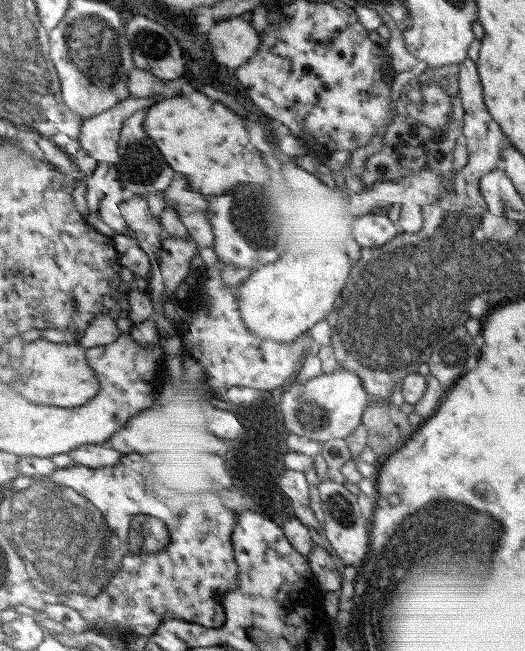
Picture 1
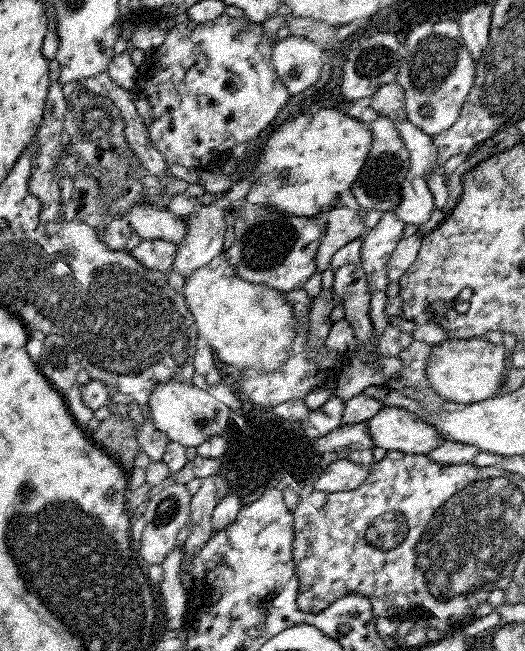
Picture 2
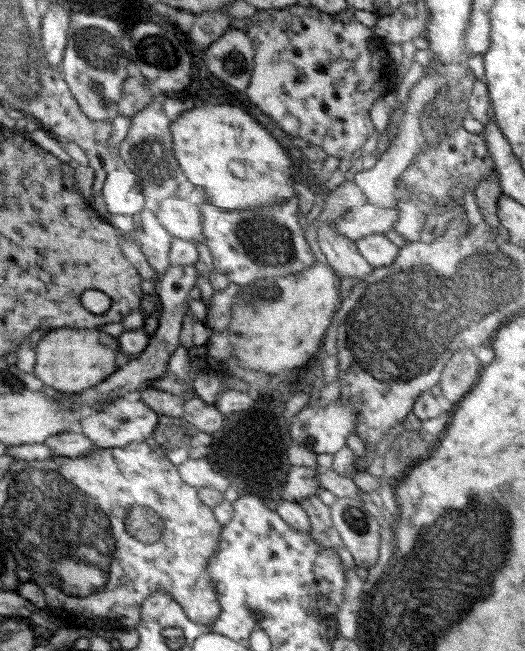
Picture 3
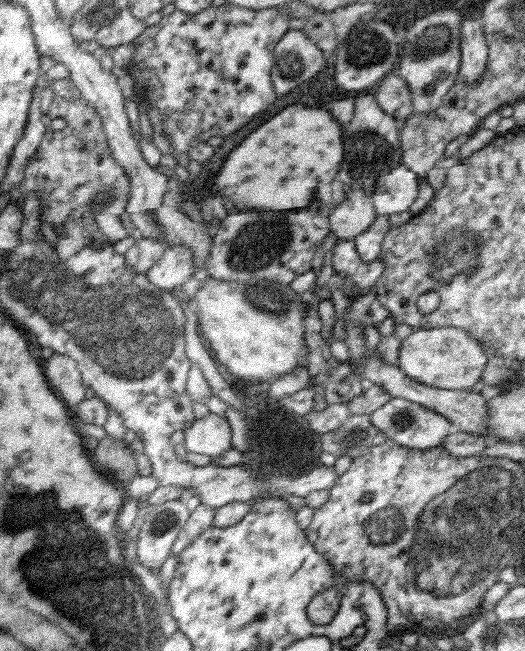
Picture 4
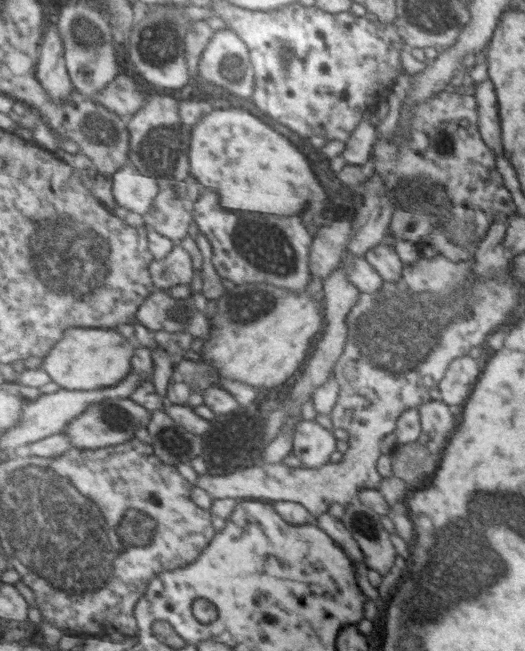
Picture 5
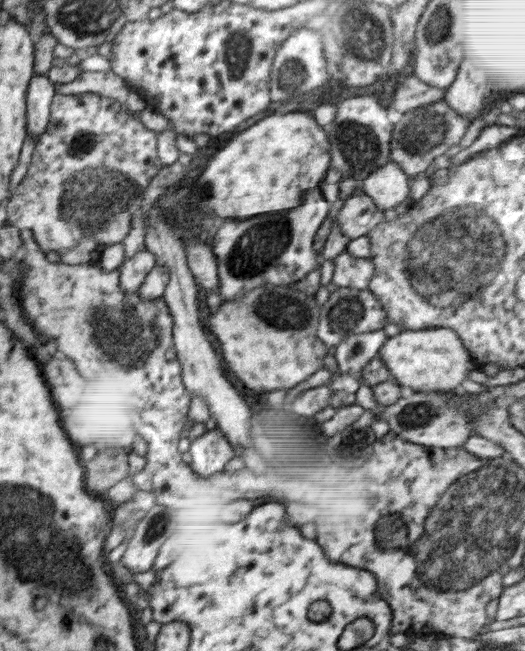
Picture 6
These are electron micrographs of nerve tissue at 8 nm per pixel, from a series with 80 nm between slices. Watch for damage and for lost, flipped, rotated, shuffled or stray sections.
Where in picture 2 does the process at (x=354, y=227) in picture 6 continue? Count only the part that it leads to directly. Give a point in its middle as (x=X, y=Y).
(x=343, y=226)

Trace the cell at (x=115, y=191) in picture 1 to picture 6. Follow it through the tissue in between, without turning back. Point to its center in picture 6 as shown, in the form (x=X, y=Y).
(x=387, y=187)

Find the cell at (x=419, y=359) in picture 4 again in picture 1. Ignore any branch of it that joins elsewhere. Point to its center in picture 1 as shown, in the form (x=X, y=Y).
(x=61, y=376)

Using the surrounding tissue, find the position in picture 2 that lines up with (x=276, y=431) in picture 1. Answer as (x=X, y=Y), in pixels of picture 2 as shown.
(x=234, y=434)

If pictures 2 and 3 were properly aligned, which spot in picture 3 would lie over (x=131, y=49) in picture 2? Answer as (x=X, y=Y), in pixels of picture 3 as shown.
(x=401, y=41)

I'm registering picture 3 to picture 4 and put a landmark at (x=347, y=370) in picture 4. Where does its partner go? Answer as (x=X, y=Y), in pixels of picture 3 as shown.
(x=177, y=370)

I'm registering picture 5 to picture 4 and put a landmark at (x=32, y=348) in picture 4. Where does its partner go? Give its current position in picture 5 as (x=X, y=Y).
(x=492, y=348)

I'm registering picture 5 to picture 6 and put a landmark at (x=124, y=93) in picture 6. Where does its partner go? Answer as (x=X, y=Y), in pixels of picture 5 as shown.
(x=400, y=93)

